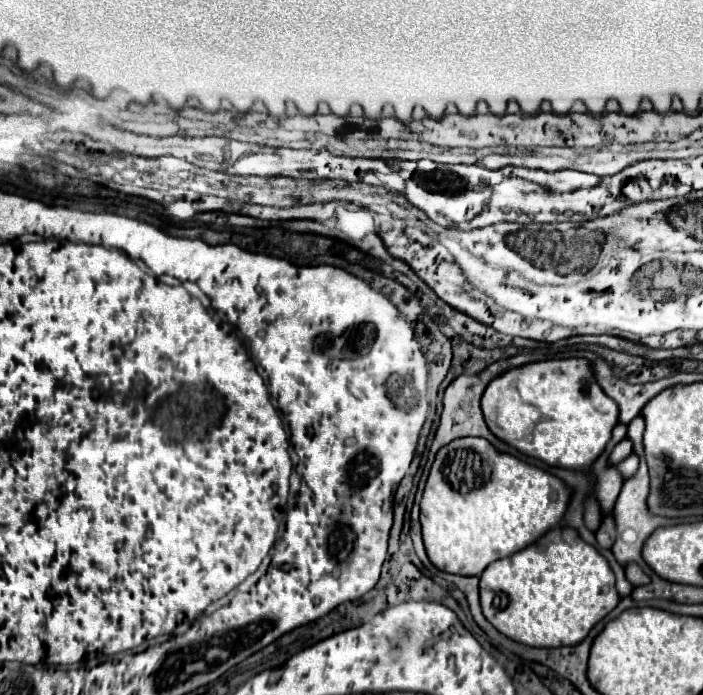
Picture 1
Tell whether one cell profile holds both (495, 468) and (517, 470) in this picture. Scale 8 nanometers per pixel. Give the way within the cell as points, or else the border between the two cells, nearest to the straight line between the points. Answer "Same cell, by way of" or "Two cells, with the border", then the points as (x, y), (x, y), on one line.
Same cell, by way of (499, 472)

